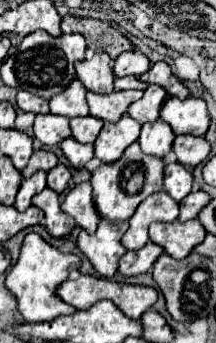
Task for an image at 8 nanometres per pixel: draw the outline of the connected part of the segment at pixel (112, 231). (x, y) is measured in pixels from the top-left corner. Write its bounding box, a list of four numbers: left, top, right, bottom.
[76,220,128,278]

